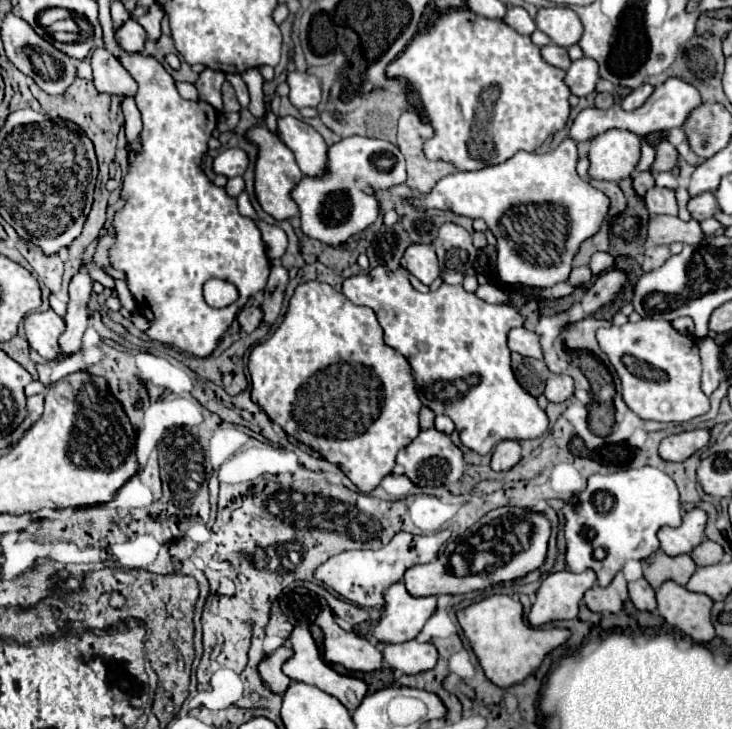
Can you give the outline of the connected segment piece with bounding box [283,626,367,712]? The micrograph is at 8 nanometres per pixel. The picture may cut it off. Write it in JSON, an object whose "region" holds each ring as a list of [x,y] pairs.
{"region":[[[297,626],[297,628],[293,630],[293,634],[291,634],[289,640],[291,640],[291,646],[293,646],[293,656],[283,664],[283,674],[289,676],[293,682],[305,682],[305,684],[313,684],[313,686],[321,688],[323,692],[335,696],[349,712],[353,712],[353,710],[361,704],[361,700],[365,698],[365,694],[367,694],[367,684],[365,684],[363,680],[359,680],[359,678],[343,676],[343,674],[335,672],[335,670],[323,660],[323,656],[319,654],[319,648],[317,648],[317,644],[315,644],[315,640],[313,640],[313,636],[311,636],[311,632],[309,632],[307,628],[299,628],[299,626]]]}

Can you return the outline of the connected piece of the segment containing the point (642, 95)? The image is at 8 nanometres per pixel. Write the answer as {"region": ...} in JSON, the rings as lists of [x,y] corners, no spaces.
{"region":[[[643,84],[641,88],[633,90],[633,92],[621,102],[621,108],[623,108],[623,110],[635,110],[635,108],[639,108],[639,106],[651,96],[651,92],[653,92],[653,86],[651,86],[651,84]]]}

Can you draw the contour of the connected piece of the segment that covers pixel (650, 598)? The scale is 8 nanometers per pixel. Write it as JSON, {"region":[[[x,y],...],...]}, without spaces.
{"region":[[[645,578],[629,582],[629,598],[633,600],[637,610],[649,610],[649,612],[653,612],[657,608],[655,590],[649,586],[649,582]]]}

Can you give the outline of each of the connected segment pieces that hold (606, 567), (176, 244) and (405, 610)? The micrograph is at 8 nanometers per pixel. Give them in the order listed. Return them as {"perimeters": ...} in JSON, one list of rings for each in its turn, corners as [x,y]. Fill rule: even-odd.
{"perimeters":[[[[643,466],[635,470],[621,470],[615,474],[593,474],[587,482],[587,488],[577,496],[577,502],[567,502],[561,510],[565,518],[565,562],[571,572],[583,572],[587,568],[595,570],[599,586],[607,586],[611,578],[623,568],[627,560],[643,560],[659,548],[657,530],[661,526],[681,526],[681,502],[675,482],[661,470],[653,466]],[[605,548],[605,560],[595,560],[593,550]]],[[[123,54],[121,64],[137,82],[135,100],[143,116],[143,130],[139,136],[139,152],[129,150],[129,172],[121,190],[125,206],[113,216],[115,244],[109,248],[109,266],[125,274],[125,284],[135,296],[139,312],[149,320],[149,330],[145,334],[151,340],[205,358],[213,354],[221,336],[247,300],[263,290],[273,262],[267,256],[267,246],[257,224],[251,218],[241,216],[235,198],[229,196],[225,188],[215,186],[199,168],[207,154],[207,142],[217,126],[215,108],[201,100],[183,100],[175,88],[175,80],[155,58],[145,54]],[[211,278],[235,284],[239,300],[227,308],[211,308],[203,300],[203,284]]],[[[403,582],[391,584],[385,592],[383,614],[373,626],[373,638],[383,644],[401,644],[413,640],[437,606],[435,596],[415,598],[407,594]]]]}

